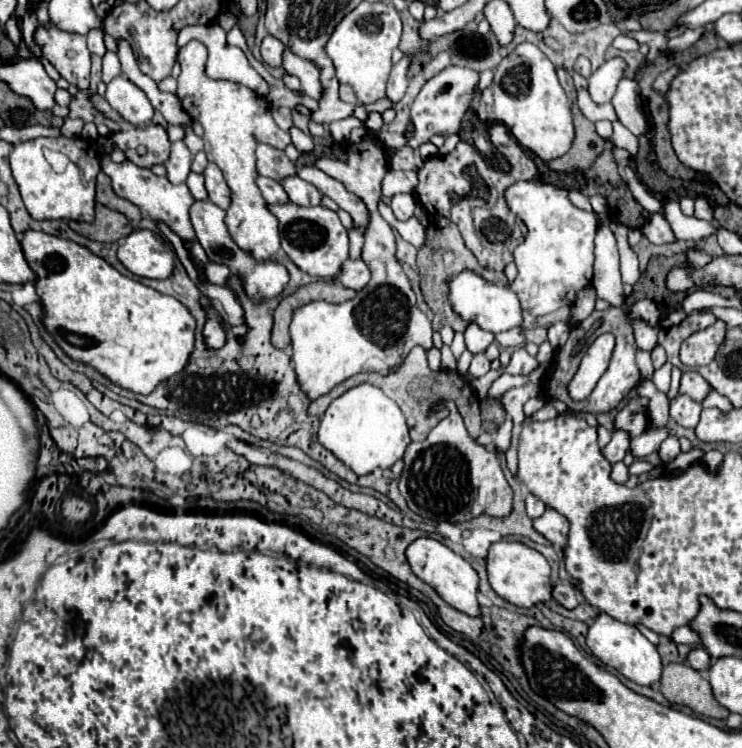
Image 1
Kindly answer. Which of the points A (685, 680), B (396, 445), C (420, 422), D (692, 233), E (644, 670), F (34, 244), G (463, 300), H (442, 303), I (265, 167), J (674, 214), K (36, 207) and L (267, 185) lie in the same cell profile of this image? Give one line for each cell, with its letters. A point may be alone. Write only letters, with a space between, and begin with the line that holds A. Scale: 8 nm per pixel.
A
B
C
D J
E
F
G
H
I
K
L

